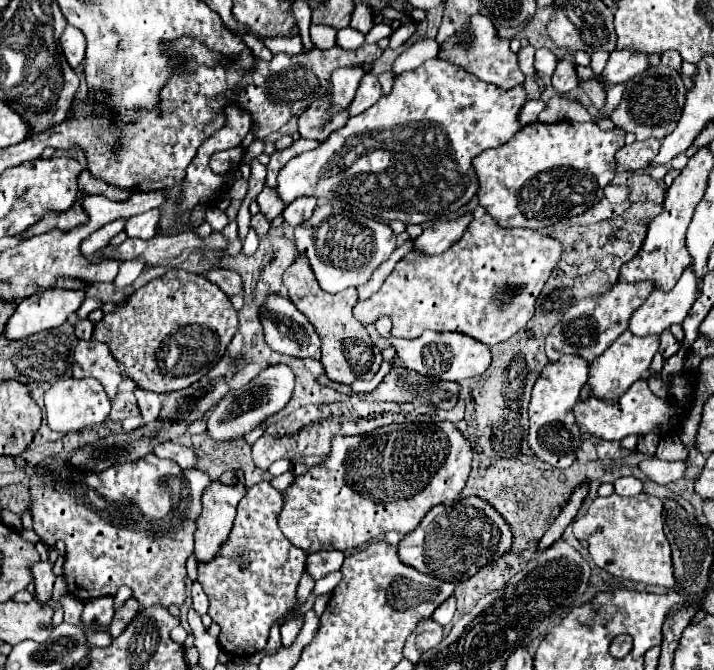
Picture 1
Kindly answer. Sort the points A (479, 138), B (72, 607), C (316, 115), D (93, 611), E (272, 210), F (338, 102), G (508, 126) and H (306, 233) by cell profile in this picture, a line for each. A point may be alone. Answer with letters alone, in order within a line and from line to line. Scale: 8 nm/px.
A G
B
C
D
E
F
H

